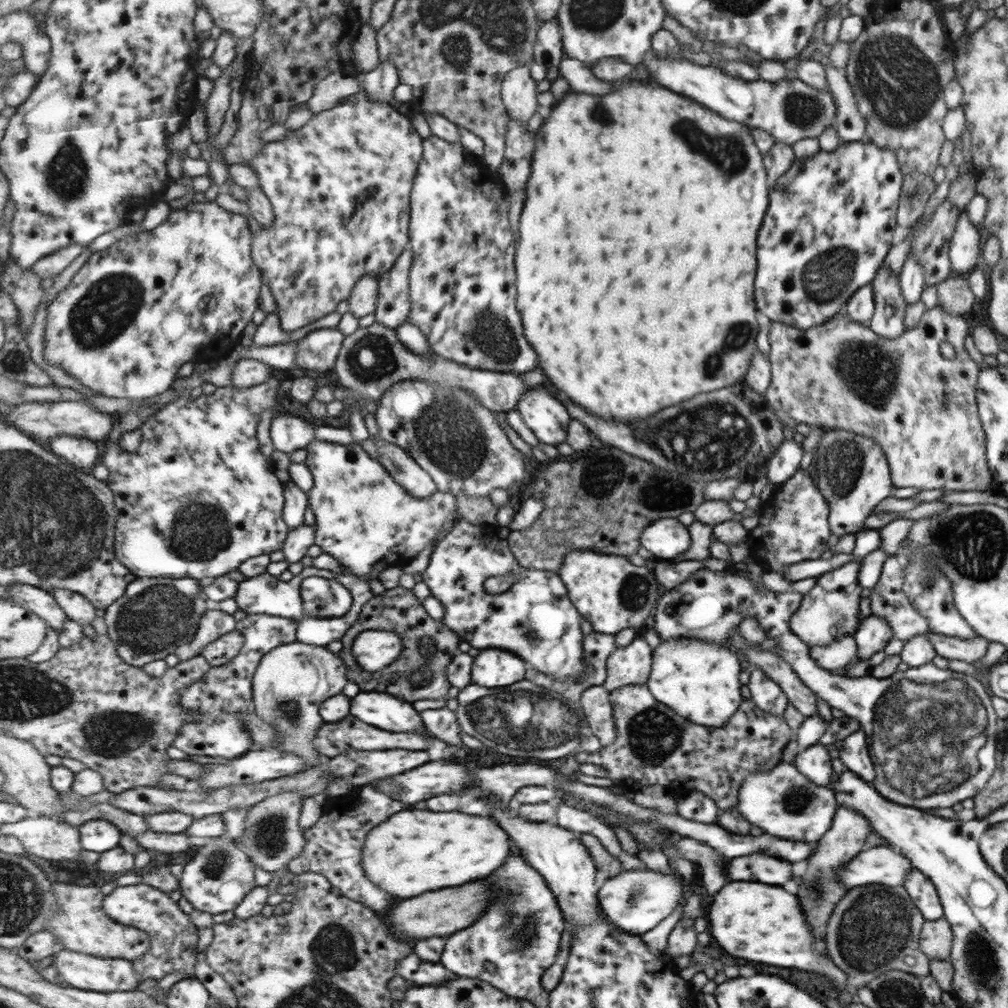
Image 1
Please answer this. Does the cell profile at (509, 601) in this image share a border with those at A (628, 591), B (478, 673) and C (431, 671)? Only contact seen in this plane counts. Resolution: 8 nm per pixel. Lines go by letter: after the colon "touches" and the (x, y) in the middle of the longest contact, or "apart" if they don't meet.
A: touches (569, 596)
B: touches (509, 650)
C: touches (451, 629)

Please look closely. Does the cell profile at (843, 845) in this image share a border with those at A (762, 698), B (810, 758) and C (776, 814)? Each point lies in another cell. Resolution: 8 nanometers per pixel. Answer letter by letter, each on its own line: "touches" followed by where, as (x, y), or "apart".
A: apart
B: apart
C: touches (828, 828)

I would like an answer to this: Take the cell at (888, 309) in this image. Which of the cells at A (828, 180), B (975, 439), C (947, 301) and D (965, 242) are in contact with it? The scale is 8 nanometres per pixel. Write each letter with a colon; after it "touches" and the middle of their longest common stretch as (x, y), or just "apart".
A: touches (876, 273)
B: touches (881, 335)
C: apart
D: apart

